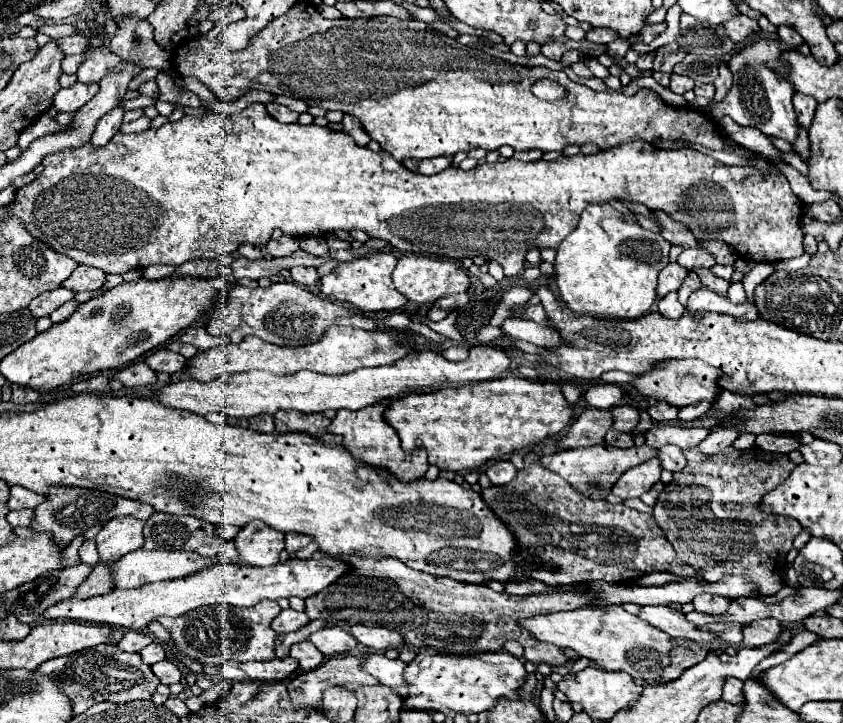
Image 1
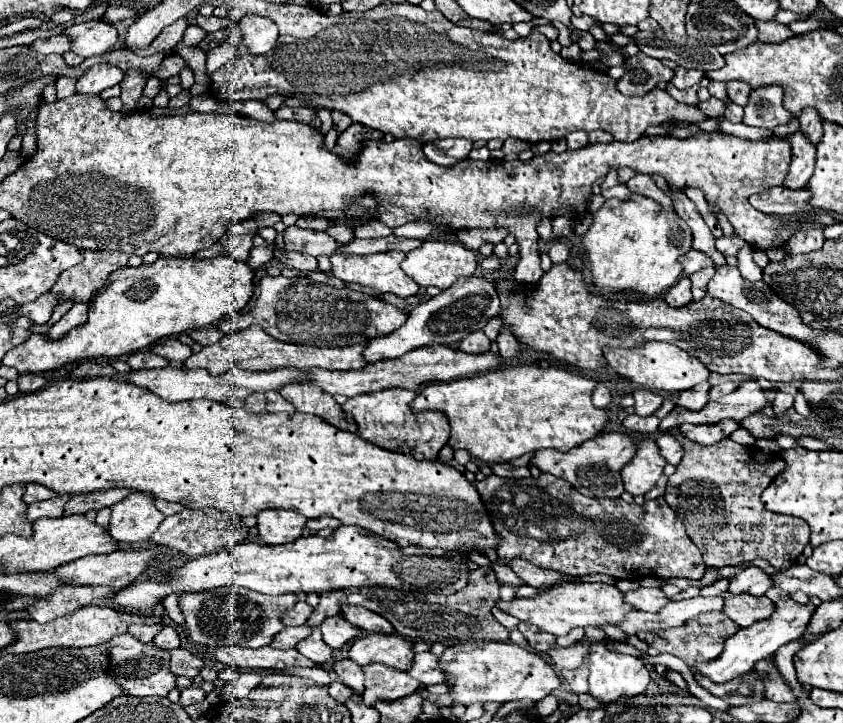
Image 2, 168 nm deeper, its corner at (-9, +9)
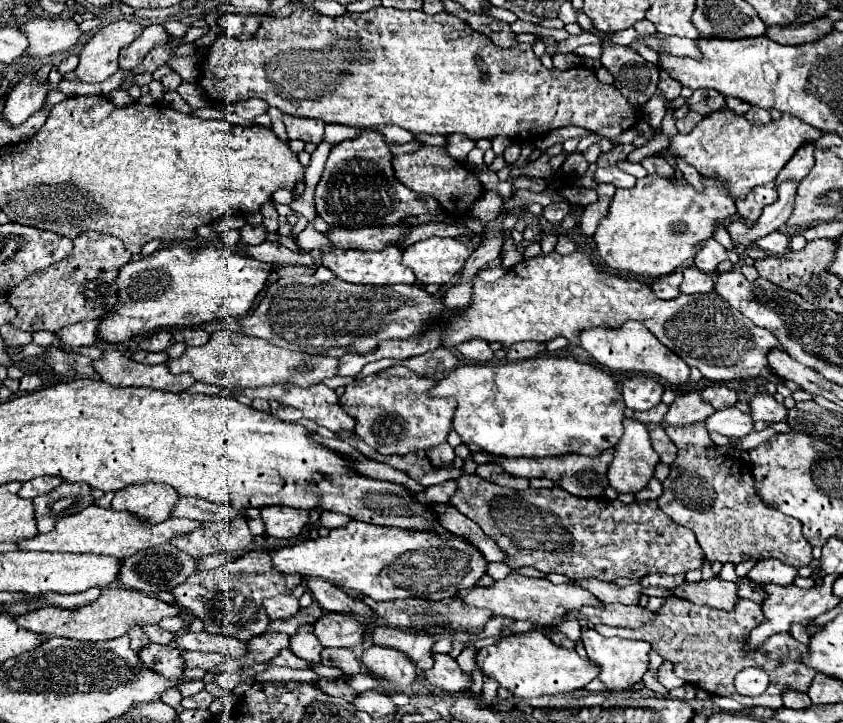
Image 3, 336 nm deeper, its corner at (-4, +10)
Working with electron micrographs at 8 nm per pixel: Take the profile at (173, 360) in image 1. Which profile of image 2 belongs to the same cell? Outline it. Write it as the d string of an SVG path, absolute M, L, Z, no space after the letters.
M175 337L155 343L151 351L153 351L155 355L161 355L161 357L169 359L169 361L181 361L181 363L191 355L191 347L189 347L189 345L183 345L183 343L177 341Z

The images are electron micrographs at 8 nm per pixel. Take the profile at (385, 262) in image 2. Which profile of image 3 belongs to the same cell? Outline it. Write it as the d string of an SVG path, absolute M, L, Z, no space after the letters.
M388 246L382 252L364 252L364 250L332 250L324 248L322 250L322 264L330 268L340 280L350 282L350 284L414 284L414 272L402 264L402 250L396 246Z

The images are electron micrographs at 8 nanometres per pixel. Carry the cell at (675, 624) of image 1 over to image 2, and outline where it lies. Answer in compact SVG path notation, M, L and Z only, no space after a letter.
M639 587L637 591L625 593L625 601L635 605L637 609L649 611L649 613L657 613L657 611L661 611L669 603L669 599L661 591L661 587L651 587L651 589Z

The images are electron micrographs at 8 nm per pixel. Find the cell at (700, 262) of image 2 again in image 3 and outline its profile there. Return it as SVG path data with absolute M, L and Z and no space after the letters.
M712 238L712 240L704 242L702 250L700 250L700 252L696 254L696 258L694 258L694 264L696 264L696 268L702 270L702 272L714 272L716 266L718 266L720 262L724 262L724 260L728 260L726 248Z

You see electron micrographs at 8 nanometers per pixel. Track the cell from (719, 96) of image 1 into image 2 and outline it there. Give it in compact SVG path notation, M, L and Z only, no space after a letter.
M729 81L727 83L727 97L737 103L737 105L745 105L747 97L749 97L749 85L741 83L741 81Z

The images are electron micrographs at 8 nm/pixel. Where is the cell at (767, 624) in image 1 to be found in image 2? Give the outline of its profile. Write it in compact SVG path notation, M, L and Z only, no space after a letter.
M723 593L721 595L725 599L725 609L723 613L733 619L739 627L749 627L757 621L763 621L765 617L773 615L775 605L771 603L769 597L751 597L751 595L731 595L731 593Z

